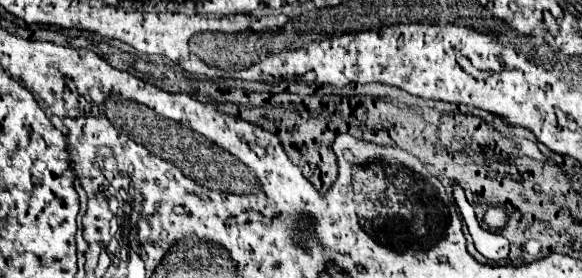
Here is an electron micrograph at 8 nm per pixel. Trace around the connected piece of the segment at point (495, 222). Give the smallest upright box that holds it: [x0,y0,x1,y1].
[484,206,508,230]

